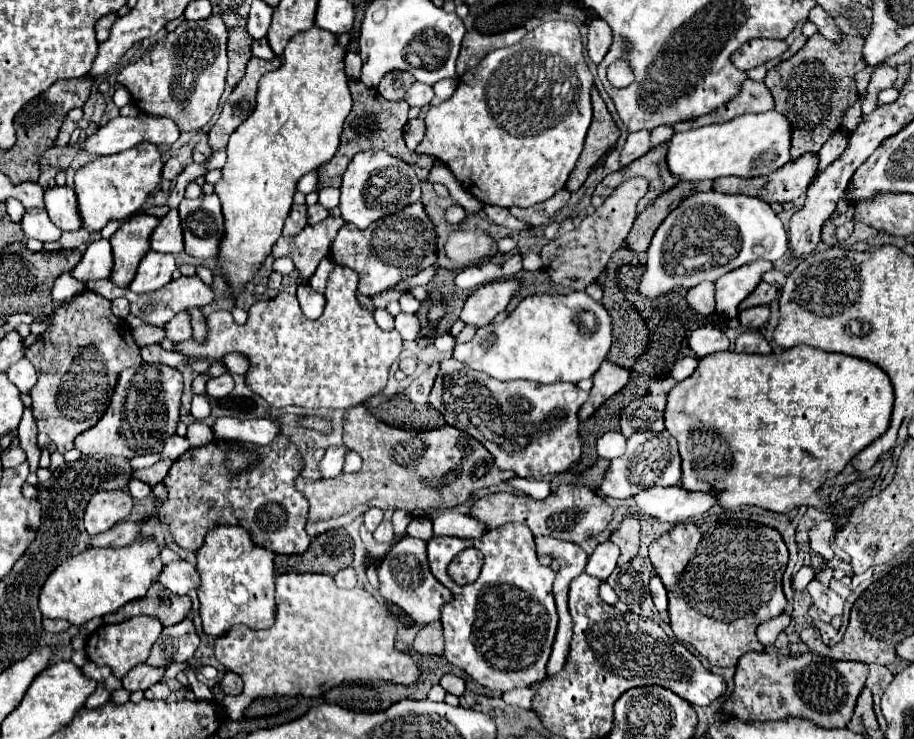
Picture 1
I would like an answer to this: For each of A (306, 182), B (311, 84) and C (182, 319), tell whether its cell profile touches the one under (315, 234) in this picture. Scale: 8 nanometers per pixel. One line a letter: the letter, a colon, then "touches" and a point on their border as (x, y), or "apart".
A: apart
B: touches (274, 244)
C: apart

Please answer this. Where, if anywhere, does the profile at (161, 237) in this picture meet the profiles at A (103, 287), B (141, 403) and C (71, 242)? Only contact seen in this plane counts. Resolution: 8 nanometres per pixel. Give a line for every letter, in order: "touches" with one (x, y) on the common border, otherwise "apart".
A: apart
B: apart
C: apart

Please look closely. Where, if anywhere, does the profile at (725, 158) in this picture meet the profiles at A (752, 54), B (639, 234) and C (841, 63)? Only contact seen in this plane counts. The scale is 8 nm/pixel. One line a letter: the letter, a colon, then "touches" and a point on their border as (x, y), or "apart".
A: apart
B: touches (695, 180)
C: touches (792, 129)

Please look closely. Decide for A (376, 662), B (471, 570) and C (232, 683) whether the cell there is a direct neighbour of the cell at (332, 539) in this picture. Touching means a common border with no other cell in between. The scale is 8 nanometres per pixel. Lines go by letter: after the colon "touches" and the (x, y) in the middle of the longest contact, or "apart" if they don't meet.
A: touches (306, 571)
B: apart
C: apart

